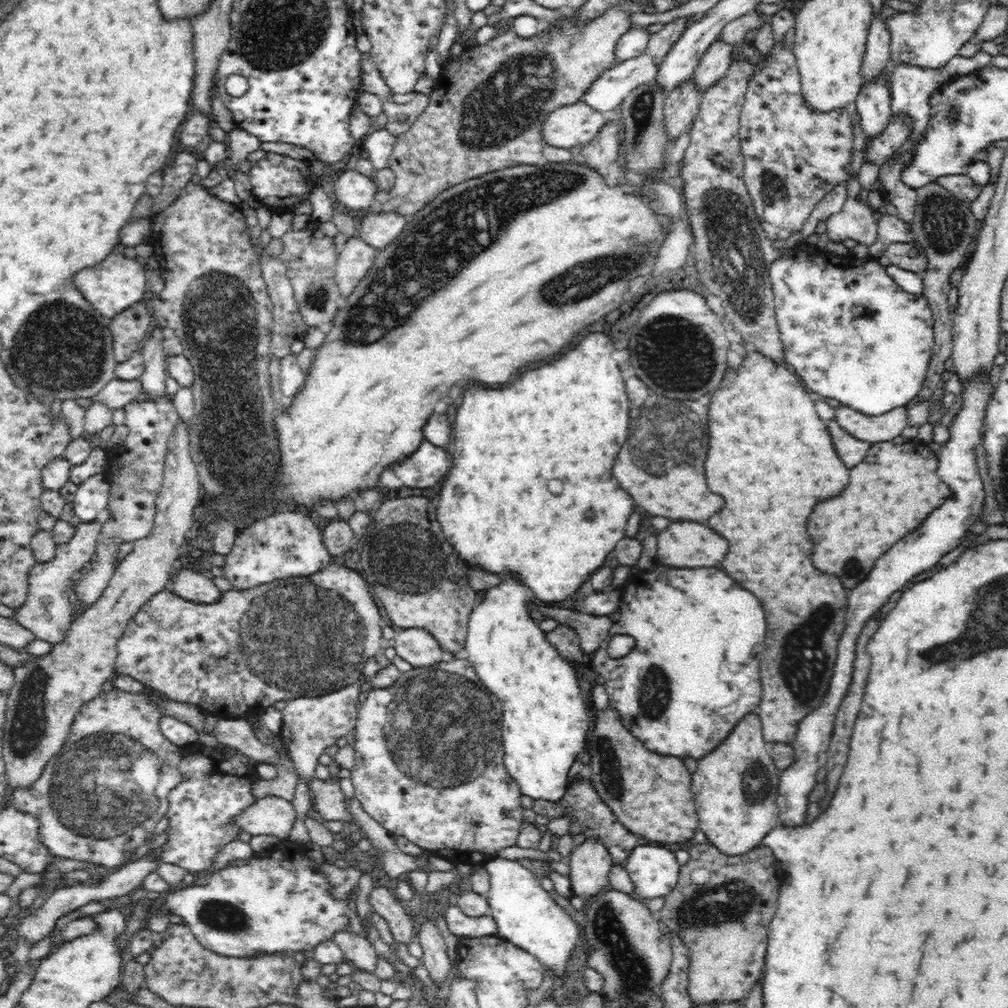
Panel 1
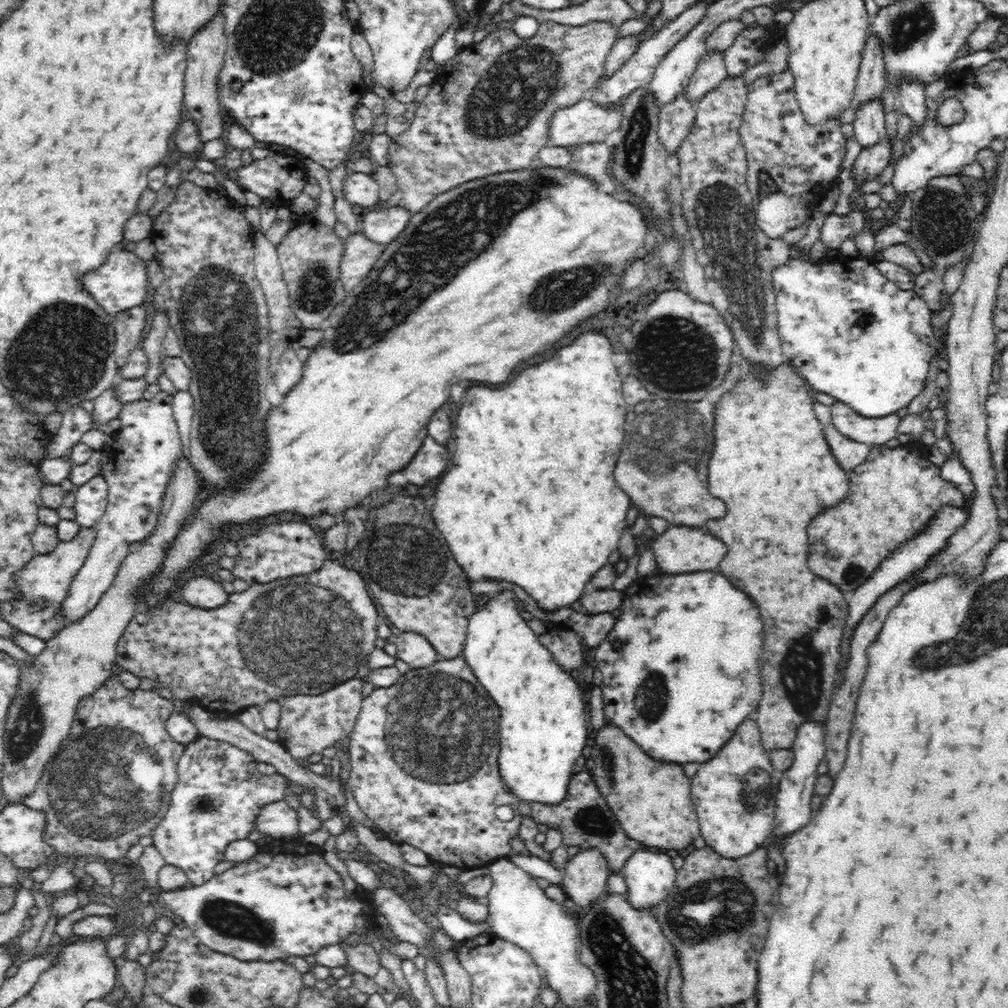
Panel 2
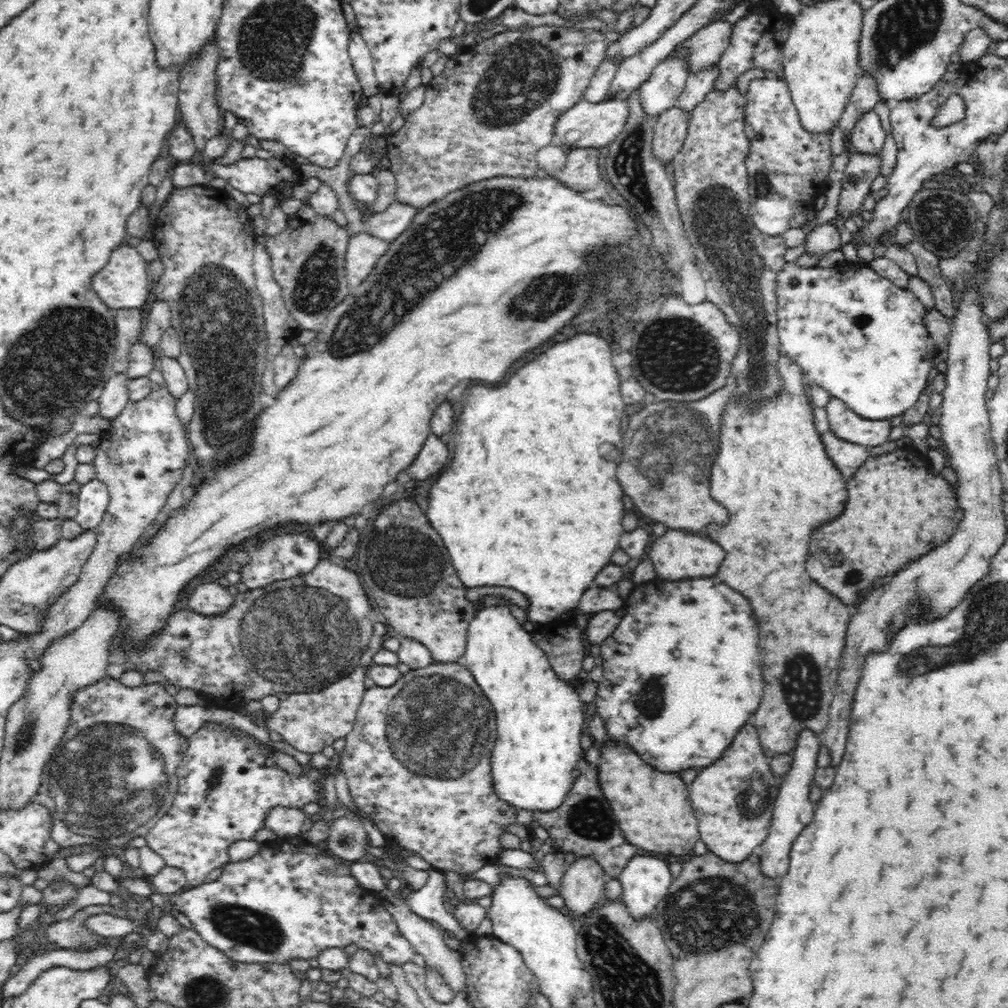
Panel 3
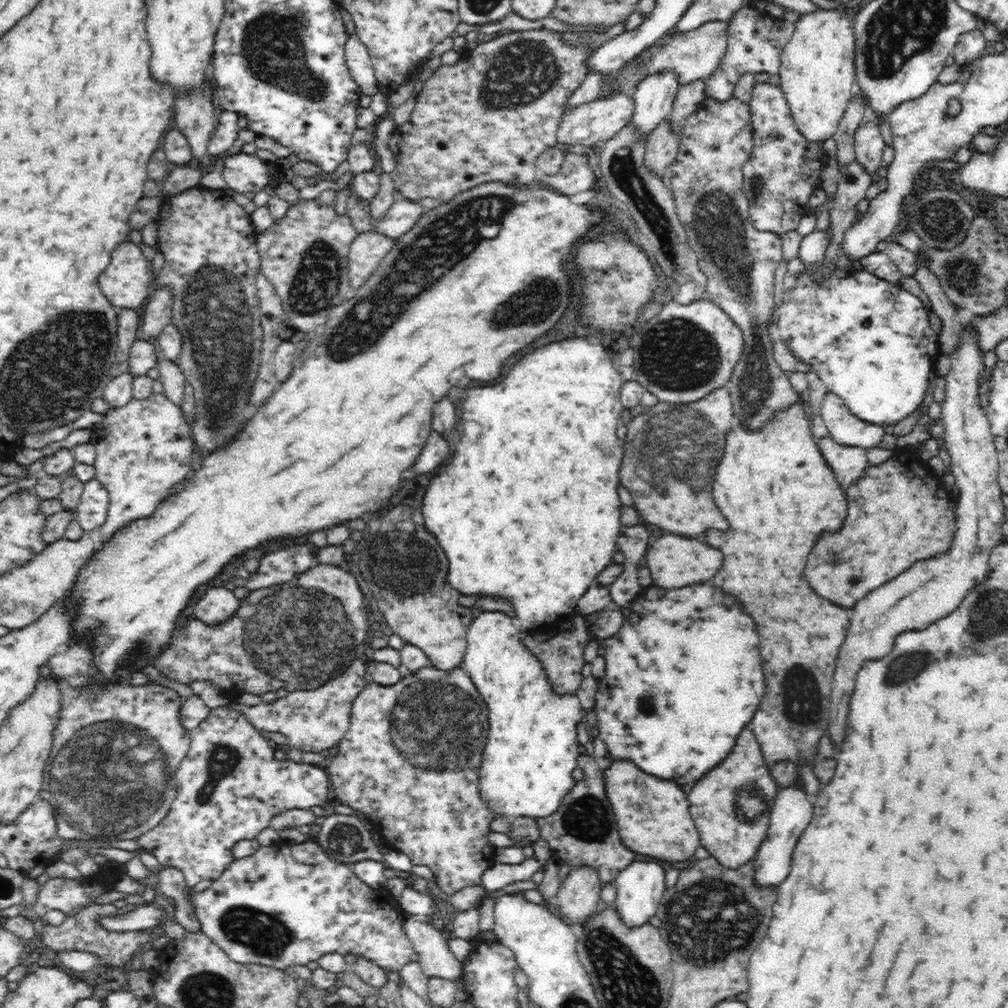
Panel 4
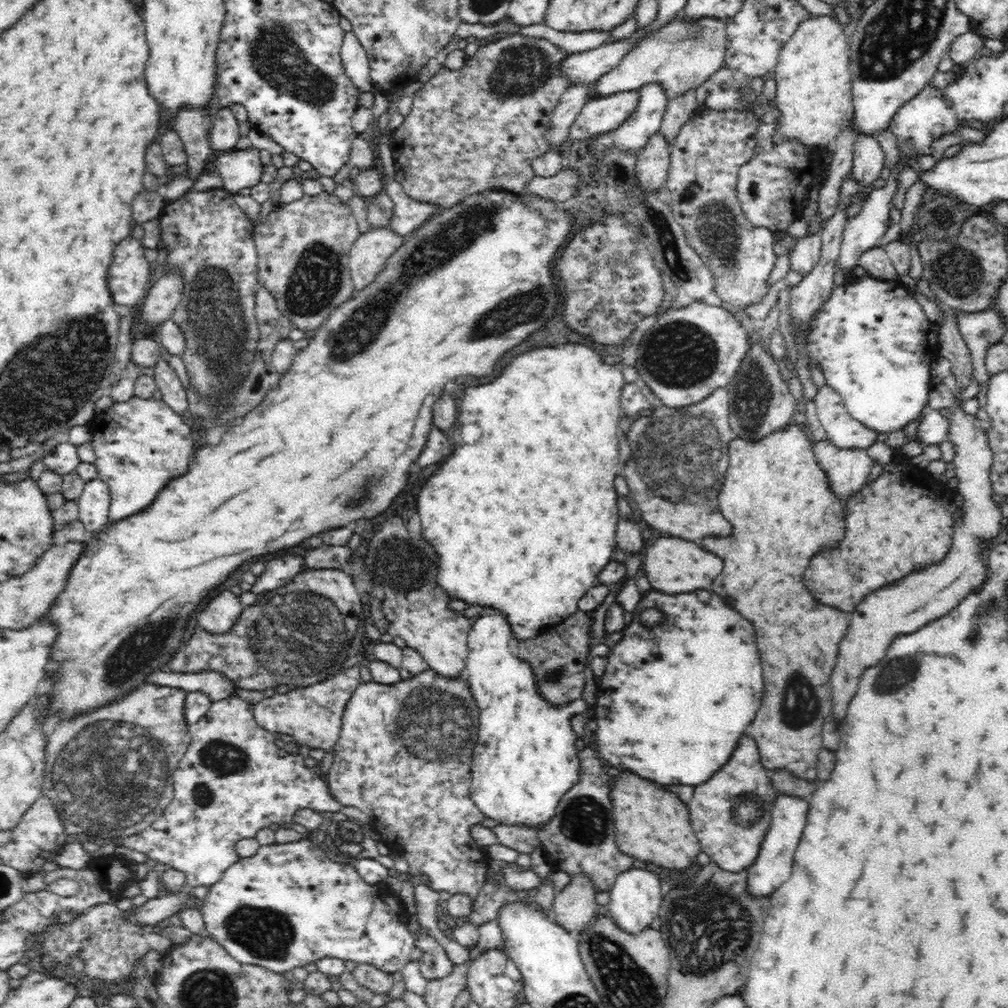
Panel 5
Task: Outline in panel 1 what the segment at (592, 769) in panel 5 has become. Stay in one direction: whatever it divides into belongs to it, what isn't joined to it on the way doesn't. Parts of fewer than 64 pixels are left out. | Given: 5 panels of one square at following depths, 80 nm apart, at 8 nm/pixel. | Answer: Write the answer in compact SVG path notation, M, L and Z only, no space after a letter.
M576 776L569 784L562 802L549 802L534 800L532 810L536 815L548 817L548 819L558 819L559 817L570 817L571 825L569 834L584 834L586 839L598 839L610 853L613 864L623 864L630 856L630 852L641 846L643 841L637 834L630 832L612 813L612 810L600 799L590 780Z

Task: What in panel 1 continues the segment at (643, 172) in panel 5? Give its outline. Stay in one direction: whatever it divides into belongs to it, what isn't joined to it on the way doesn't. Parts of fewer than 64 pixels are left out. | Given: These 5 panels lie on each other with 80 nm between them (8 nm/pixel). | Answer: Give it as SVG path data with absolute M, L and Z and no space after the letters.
M693 78L676 86L665 98L663 106L664 128L673 142L682 136L695 120L701 102L700 92Z

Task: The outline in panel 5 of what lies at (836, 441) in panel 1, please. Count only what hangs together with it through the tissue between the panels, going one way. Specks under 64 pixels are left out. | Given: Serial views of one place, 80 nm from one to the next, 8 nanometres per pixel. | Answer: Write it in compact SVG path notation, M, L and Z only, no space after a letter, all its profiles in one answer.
M825 439L813 441L813 453L827 474L829 487L844 504L866 484L873 460L865 449L838 448Z

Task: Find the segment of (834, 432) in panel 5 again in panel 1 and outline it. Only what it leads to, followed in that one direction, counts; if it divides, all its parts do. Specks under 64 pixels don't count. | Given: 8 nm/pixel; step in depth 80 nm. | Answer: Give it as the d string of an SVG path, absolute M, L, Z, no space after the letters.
M840 404L835 408L834 419L847 434L872 445L901 436L907 427L907 411L902 406L880 416L868 416Z

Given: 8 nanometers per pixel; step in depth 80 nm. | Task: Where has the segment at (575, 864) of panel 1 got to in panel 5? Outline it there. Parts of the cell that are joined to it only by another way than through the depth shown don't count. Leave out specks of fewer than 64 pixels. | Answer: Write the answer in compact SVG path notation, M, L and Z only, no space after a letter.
M578 874L570 880L567 886L556 892L552 901L557 916L555 922L577 935L586 930L602 909L596 902L597 891L591 878Z

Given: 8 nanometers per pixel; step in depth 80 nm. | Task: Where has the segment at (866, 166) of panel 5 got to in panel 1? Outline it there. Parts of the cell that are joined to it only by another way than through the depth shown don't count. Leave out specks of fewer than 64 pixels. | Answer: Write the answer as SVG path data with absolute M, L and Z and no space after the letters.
M883 70L878 78L863 84L855 103L860 115L859 125L867 140L880 136L891 118L892 104L891 91L886 87Z

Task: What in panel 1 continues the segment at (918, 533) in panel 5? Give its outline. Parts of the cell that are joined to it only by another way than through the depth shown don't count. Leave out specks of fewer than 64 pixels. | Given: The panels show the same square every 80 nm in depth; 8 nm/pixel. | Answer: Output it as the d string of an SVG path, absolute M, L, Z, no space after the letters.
M888 441L872 444L864 462L850 470L850 484L846 486L846 490L838 498L820 502L808 520L808 534L814 542L814 568L838 576L846 589L856 588L870 574L874 562L888 548L892 548L906 534L914 532L934 508L943 506L945 501L952 499L952 489L938 476L937 464L937 456L926 443L908 441L893 444Z

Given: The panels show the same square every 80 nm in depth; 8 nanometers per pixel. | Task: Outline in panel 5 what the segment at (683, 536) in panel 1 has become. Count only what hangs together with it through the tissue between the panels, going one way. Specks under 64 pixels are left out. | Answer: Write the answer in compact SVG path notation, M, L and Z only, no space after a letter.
M657 534L657 540L644 552L644 574L653 590L662 594L694 592L706 588L722 570L722 560L690 540Z

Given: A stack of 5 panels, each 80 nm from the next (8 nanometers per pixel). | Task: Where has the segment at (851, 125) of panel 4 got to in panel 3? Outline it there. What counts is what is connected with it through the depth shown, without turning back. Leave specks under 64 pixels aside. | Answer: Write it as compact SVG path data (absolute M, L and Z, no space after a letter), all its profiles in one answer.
M861 72L856 82L856 88L852 91L852 96L848 105L844 109L838 124L842 130L842 138L847 143L851 130L856 126L860 116L866 112L875 110L876 104L880 101L876 79L867 72Z

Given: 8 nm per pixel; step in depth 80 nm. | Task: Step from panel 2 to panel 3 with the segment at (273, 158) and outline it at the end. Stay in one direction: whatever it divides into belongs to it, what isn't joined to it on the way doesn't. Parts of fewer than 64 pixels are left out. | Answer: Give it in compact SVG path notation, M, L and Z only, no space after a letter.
M291 155L284 158L262 159L258 157L244 158L228 165L220 165L220 163L212 163L207 167L203 167L208 173L215 175L218 180L230 184L237 191L244 194L258 194L262 197L266 194L274 194L277 196L278 202L281 202L283 196L281 194L288 189L292 189L295 185L302 182L299 175L299 164L296 163Z

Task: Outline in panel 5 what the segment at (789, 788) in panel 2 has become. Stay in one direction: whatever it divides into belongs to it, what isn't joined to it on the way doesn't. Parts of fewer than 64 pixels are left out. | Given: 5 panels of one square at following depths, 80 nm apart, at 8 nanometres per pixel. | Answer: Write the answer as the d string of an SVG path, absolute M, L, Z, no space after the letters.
M778 794L771 813L768 832L762 842L758 858L747 869L747 891L753 898L772 894L780 884L784 884L790 878L793 856L806 826L808 810L810 810L810 806L807 798L800 799L800 797Z

